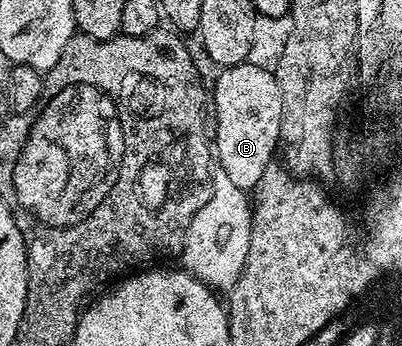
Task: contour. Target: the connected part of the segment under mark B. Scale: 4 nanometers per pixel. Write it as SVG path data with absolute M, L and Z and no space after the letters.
M246 62L230 68L222 68L216 74L217 81L211 84L211 108L217 111L217 144L215 140L215 160L223 170L227 170L227 178L235 182L235 186L252 190L257 187L259 178L263 178L263 170L274 163L281 142L281 115L283 114L283 94L279 94L279 82L272 71L269 72L261 64Z

